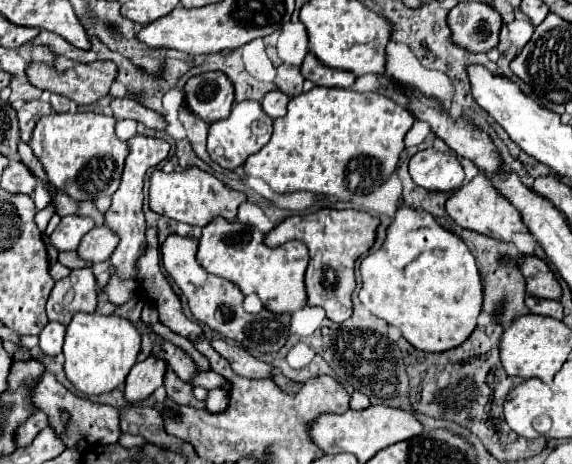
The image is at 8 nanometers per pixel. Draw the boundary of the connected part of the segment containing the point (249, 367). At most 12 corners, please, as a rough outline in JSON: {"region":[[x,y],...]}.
{"region":[[212,338],[212,346],[246,378],[272,378],[276,368],[240,346]]}

